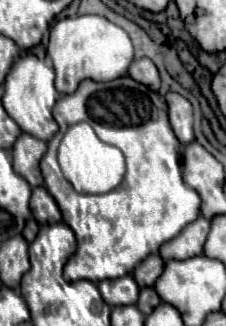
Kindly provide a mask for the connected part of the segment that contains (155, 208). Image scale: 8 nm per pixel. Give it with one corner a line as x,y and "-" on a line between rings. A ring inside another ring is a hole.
121,76
117,80
103,82
103,84
85,80
73,94
65,94
57,100
57,104
53,106
53,118
59,124
59,132
47,142
49,148
41,160
41,174
45,178
45,188
57,200
57,206
63,214
65,224
77,236
77,250
73,256
67,258
63,268
65,280
101,282
109,278
127,276
133,272
133,268
141,260
145,260
145,256
149,256
149,252
157,252
157,248
165,240
171,240
173,236
177,236
177,232
181,232
185,224
191,224
199,216
201,198
197,196
197,192
193,192
193,188
185,186
181,178
183,144
175,138
167,118
167,104
157,92
149,90
143,84
137,84
129,76
-
77,122
87,122
89,126
93,126
93,130
103,142
117,146
125,156
125,164
127,164
125,178
115,190
107,194
79,194
71,186
71,182
65,180
61,174
61,168
57,164
57,148
65,130

